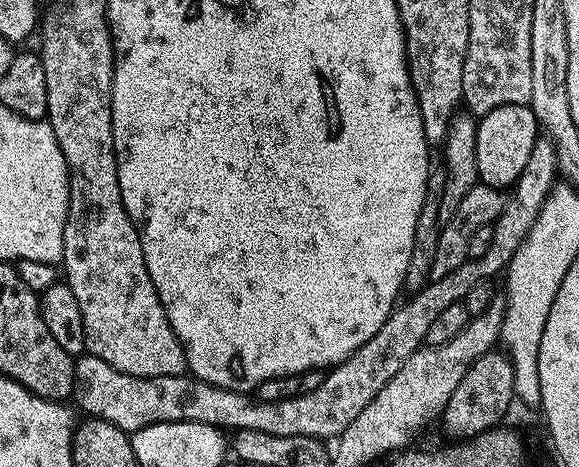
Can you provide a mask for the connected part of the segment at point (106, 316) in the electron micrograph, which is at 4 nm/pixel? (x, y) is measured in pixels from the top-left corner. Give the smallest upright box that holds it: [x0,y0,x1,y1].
[41,52,187,378]

